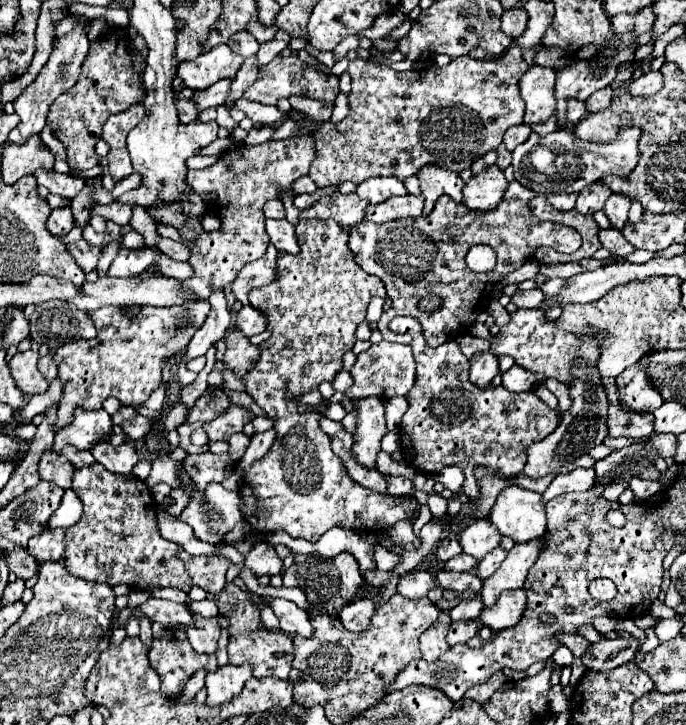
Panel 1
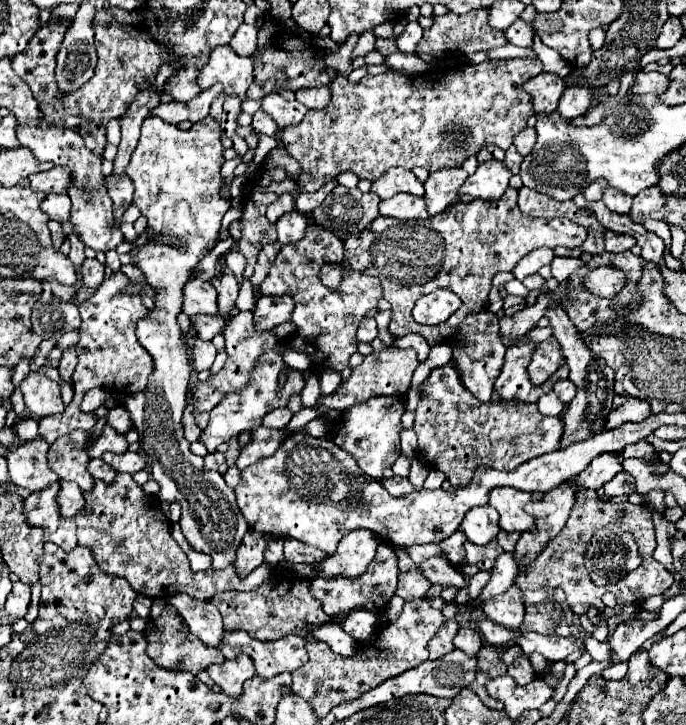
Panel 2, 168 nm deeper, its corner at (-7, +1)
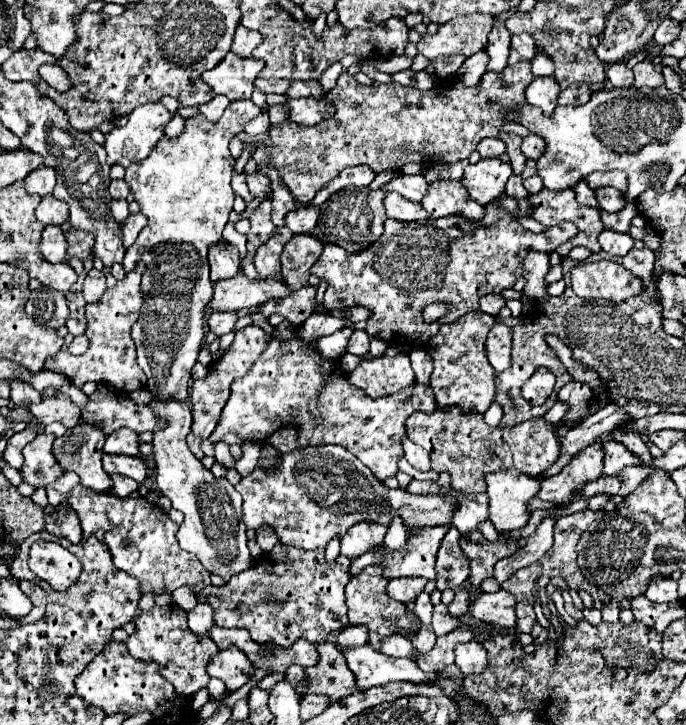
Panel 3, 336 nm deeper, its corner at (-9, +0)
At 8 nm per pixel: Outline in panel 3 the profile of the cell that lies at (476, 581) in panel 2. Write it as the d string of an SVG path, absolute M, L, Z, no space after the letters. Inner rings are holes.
M458 590L452 604L448 606L448 614L452 618L462 618L466 612L468 612L468 606L470 606L470 590Z

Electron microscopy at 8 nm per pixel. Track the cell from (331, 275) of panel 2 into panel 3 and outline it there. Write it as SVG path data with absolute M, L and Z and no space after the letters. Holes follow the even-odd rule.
M488 204L486 208L498 214L496 224L466 224L460 216L438 218L434 224L432 220L406 224L388 218L380 240L360 254L350 254L336 244L326 244L318 264L310 268L312 274L328 282L324 306L328 310L362 306L372 314L366 322L368 336L396 346L400 342L402 346L424 348L440 324L454 322L462 314L476 310L480 296L500 294L512 288L516 278L522 276L522 260L530 248L554 252L576 232L574 224L562 222L542 234L534 234L524 230L520 222L508 218L496 204ZM438 300L450 304L450 312L438 322L426 324L422 310L426 304Z

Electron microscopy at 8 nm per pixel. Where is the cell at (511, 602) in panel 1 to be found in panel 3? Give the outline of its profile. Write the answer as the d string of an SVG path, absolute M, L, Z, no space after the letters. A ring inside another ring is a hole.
M498 590L494 594L482 592L474 596L472 604L468 606L468 614L484 624L502 626L502 628L514 628L516 626L516 614L514 614L514 596L506 590Z

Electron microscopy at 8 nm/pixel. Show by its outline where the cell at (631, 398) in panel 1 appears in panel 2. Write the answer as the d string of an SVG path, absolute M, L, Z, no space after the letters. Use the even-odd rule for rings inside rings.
M616 395L612 415L608 415L606 429L620 427L622 423L628 423L628 421L642 421L642 419L648 419L650 415L652 415L650 403L642 399L634 399L630 395Z

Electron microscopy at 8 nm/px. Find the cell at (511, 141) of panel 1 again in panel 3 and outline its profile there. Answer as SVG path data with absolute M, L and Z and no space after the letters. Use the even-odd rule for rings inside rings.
M530 134L522 140L522 152L526 158L532 158L532 160L538 160L544 152L544 140L536 134Z

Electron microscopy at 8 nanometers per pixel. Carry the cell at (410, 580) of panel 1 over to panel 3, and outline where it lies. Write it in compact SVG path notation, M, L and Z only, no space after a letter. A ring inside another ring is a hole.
M392 578L390 584L386 586L386 594L396 602L408 604L416 600L416 596L422 592L426 582L428 580L422 580L422 578Z

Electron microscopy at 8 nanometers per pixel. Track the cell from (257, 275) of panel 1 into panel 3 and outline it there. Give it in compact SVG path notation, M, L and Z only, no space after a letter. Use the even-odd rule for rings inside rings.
M282 226L282 228L276 228L274 234L262 246L258 246L258 250L254 254L254 266L256 266L260 278L270 278L270 276L280 274L280 266L282 266L280 254L292 236L294 234L286 226Z

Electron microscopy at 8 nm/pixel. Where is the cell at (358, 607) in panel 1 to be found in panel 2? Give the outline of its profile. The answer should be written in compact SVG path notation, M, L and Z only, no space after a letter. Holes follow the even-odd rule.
M366 609L350 611L346 615L346 621L344 621L342 627L356 641L358 639L368 639L372 635L372 631L376 631L376 615L372 611L366 611Z

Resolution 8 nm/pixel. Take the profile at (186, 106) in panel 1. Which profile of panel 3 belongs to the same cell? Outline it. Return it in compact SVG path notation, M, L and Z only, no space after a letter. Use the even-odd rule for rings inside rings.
M174 116L174 118L168 122L168 126L164 128L164 136L176 138L182 130L184 130L184 118L182 118L182 116Z

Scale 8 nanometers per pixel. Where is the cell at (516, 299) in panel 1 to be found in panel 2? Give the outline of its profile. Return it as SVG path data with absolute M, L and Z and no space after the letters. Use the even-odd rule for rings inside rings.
M512 279L512 281L508 281L506 285L506 291L510 293L510 295L518 295L518 297L522 297L522 299L526 299L528 297L528 289L522 285L522 281L518 281L518 279Z

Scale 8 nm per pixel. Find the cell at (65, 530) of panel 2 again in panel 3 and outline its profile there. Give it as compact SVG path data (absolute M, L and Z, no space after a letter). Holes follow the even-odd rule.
M62 502L58 506L46 506L44 508L44 524L50 534L64 536L72 544L78 544L82 540L80 520L66 502Z

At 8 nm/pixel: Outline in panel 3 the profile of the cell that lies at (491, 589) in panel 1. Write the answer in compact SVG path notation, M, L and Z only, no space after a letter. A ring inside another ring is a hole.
M596 438L590 446L582 448L560 474L540 480L538 498L552 500L556 506L564 504L576 492L578 484L586 484L602 476L602 458L602 440Z

